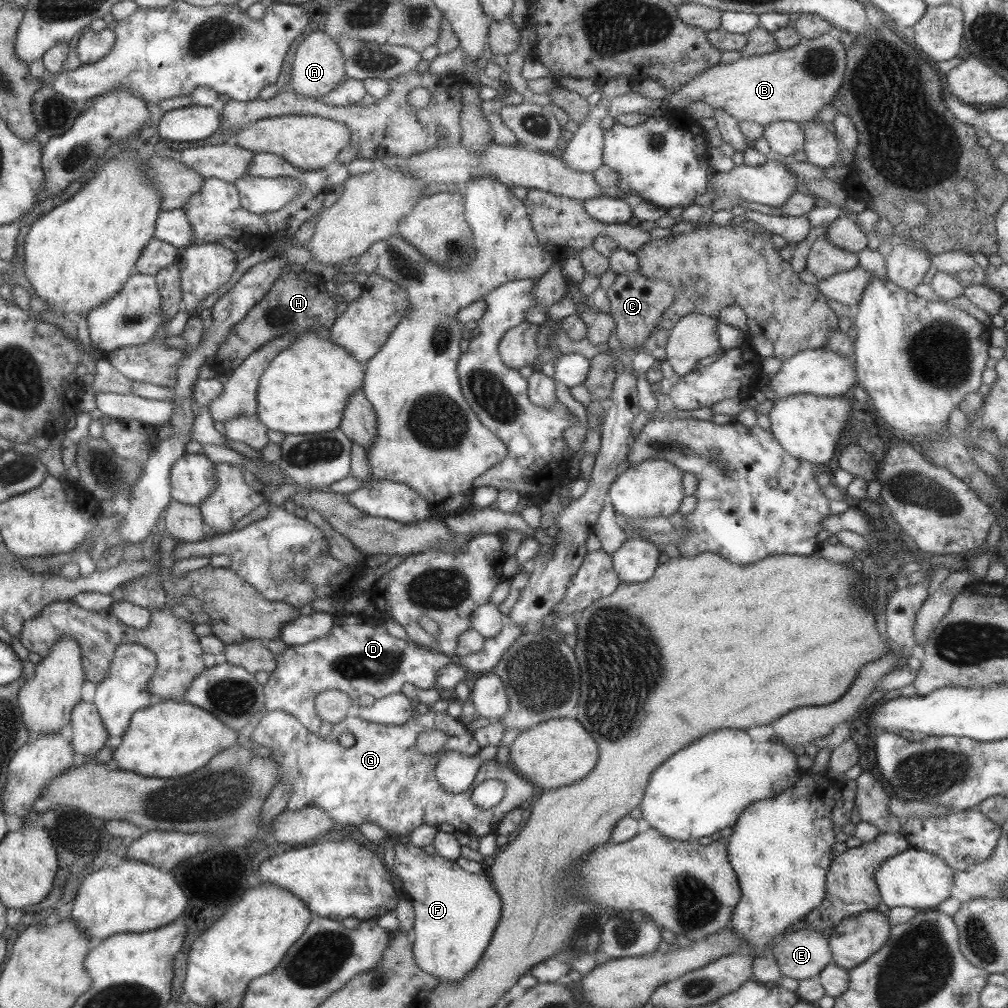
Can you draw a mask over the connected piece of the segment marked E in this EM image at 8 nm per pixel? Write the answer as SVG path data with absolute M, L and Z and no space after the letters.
M809 928L785 933L769 952L782 976L797 981L817 977L823 967L832 962L828 940Z

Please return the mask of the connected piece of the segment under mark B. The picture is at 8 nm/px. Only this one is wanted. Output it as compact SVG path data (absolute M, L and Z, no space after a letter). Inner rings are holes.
M825 33L810 39L801 38L791 48L740 57L731 63L719 62L693 76L686 85L668 95L665 102L669 109L683 110L691 102L705 102L738 122L749 120L763 127L776 121L809 123L823 117L823 108L836 97L845 67L843 43Z

